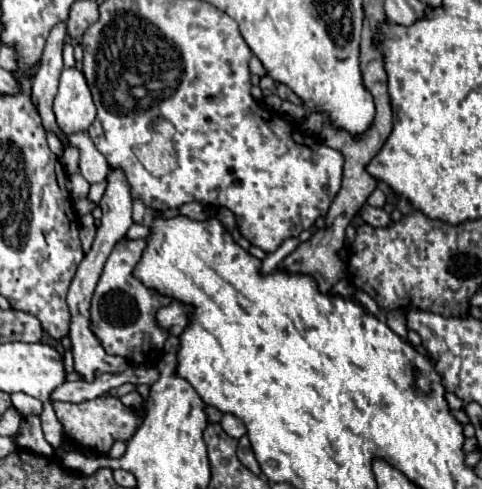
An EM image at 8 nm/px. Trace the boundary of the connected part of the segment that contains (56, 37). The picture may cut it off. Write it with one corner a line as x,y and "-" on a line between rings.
58,23
46,41
42,61
40,61
40,67
34,75
34,85
32,85
32,97
38,105
42,125
46,131
52,131
56,135
62,135
62,131
58,129
58,123
56,123
56,117
52,111
52,101
56,97
58,79
64,69
64,63
62,63
64,37
66,37
66,23

